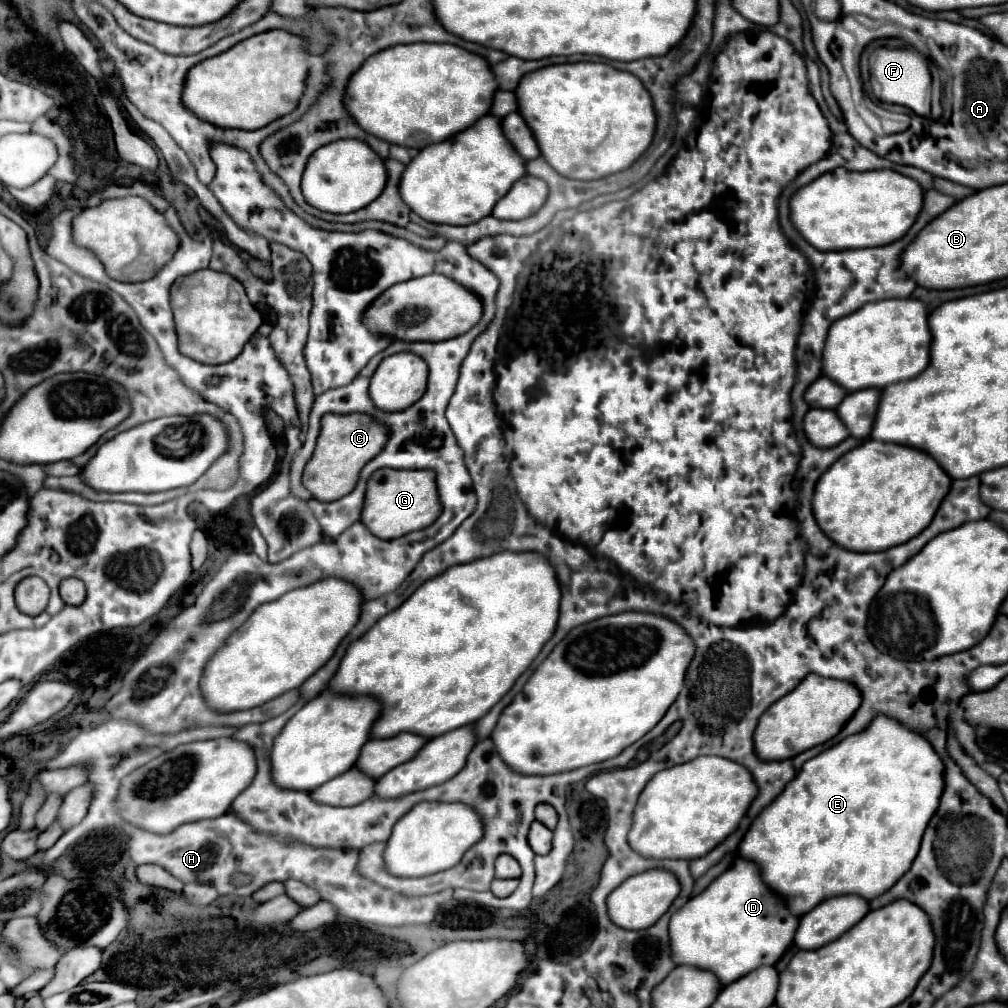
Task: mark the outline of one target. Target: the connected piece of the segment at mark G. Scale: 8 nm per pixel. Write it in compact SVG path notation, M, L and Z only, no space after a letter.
M378 469L368 479L364 497L364 511L360 521L378 539L396 539L410 531L428 527L440 513L436 481L432 471L406 471L406 469Z

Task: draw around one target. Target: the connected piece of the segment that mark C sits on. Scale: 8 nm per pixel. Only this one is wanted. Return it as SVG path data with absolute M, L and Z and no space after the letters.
M350 413L350 415L324 415L320 425L320 435L314 447L312 457L308 459L302 475L302 485L318 501L336 501L348 495L358 479L360 469L378 455L388 439L388 429L368 415Z

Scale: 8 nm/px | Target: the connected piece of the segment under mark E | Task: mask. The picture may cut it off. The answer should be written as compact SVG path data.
M880 715L860 735L850 735L806 761L780 799L774 799L754 817L738 845L738 857L760 867L764 883L784 897L794 917L802 917L818 903L838 895L876 899L912 865L928 819L938 807L942 787L942 763L930 743Z

